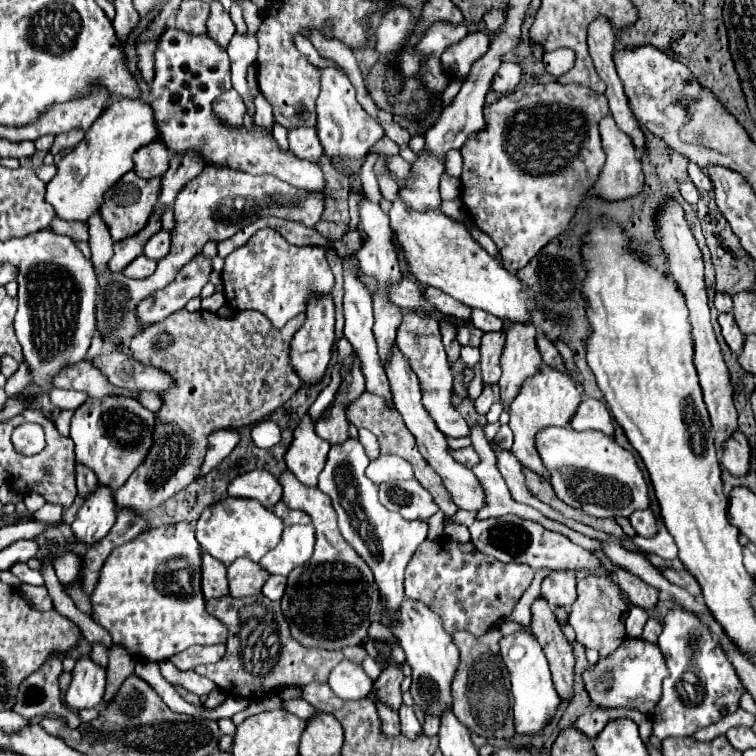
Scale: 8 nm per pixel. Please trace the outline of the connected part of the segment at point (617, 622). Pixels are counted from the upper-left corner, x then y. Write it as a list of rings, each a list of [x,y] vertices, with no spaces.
[[[586,576],[578,580],[578,598],[570,608],[568,624],[576,632],[576,642],[580,642],[586,648],[594,648],[600,652],[600,656],[608,656],[612,648],[620,646],[624,640],[624,620],[630,612],[630,604],[620,596],[620,588],[616,580],[606,576]]]

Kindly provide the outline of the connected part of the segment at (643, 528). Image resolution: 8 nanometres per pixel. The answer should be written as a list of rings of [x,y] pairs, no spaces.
[[[650,508],[632,512],[632,516],[630,516],[630,524],[636,528],[638,536],[644,536],[644,538],[650,538],[650,536],[654,536],[654,534],[658,532],[656,518],[654,518],[654,514],[652,514]]]

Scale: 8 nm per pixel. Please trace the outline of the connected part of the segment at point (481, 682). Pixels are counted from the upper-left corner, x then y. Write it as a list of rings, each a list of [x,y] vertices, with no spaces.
[[[494,622],[486,634],[472,636],[466,630],[454,632],[454,644],[460,650],[460,664],[456,676],[452,680],[452,710],[460,716],[472,732],[486,738],[510,738],[514,734],[514,718],[512,718],[512,692],[508,670],[500,656],[500,622]]]

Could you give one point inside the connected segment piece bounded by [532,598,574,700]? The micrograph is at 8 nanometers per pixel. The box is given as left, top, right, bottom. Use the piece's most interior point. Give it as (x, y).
(558, 651)

